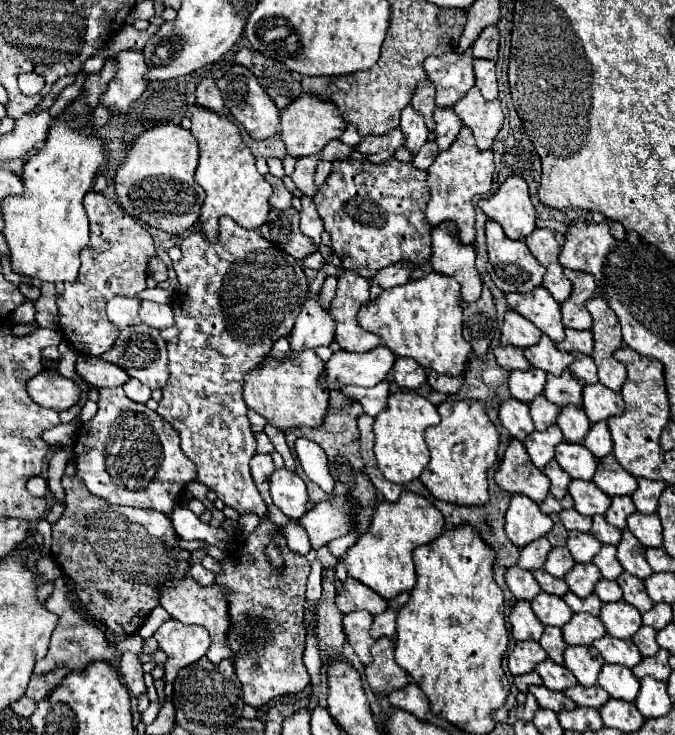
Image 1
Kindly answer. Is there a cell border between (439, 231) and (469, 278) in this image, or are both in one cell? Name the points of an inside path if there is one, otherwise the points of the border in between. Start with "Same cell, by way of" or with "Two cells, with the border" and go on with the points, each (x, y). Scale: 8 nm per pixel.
Same cell, by way of (453, 255)

